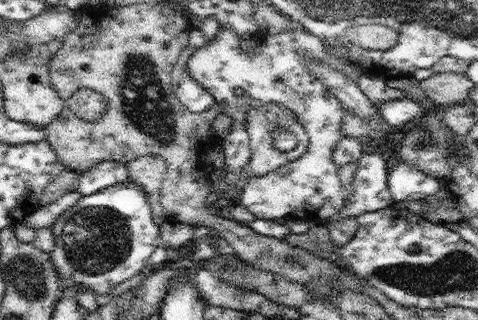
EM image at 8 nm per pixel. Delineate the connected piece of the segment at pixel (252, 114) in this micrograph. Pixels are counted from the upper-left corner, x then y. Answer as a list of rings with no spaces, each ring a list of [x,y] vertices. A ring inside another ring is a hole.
[[[255,105],[247,113],[247,123],[245,128],[249,133],[249,147],[252,151],[252,158],[245,167],[245,173],[251,173],[251,175],[266,175],[269,171],[276,171],[279,167],[300,159],[304,156],[306,150],[308,150],[309,137],[305,132],[305,129],[301,126],[301,123],[297,120],[295,113],[288,111],[283,105]],[[278,128],[284,128],[288,132],[296,134],[298,137],[298,143],[295,149],[292,149],[291,153],[278,151],[274,147],[273,133],[271,131],[278,130]]]

